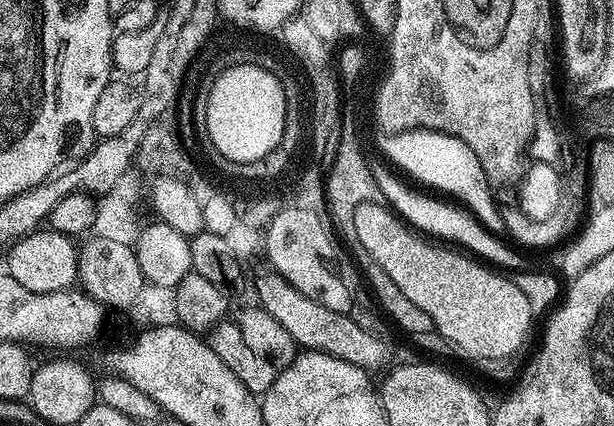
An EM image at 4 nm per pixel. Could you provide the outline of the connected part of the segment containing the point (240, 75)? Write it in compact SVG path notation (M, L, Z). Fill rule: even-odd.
M236 66L222 71L216 76L214 86L210 88L209 104L206 107L206 128L210 140L222 156L234 162L262 161L268 153L281 147L284 141L283 130L286 120L286 96L283 92L283 81L275 78L271 70L258 66Z

